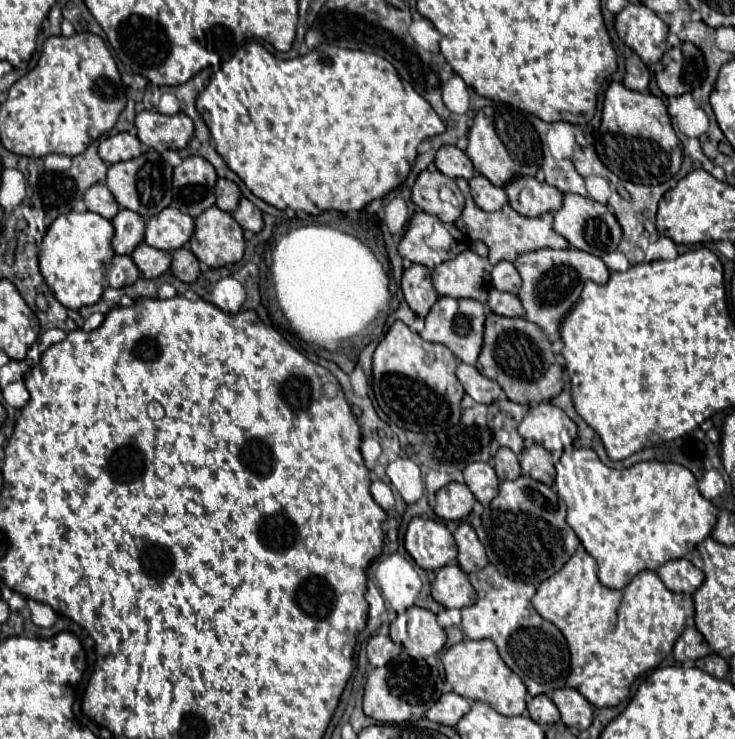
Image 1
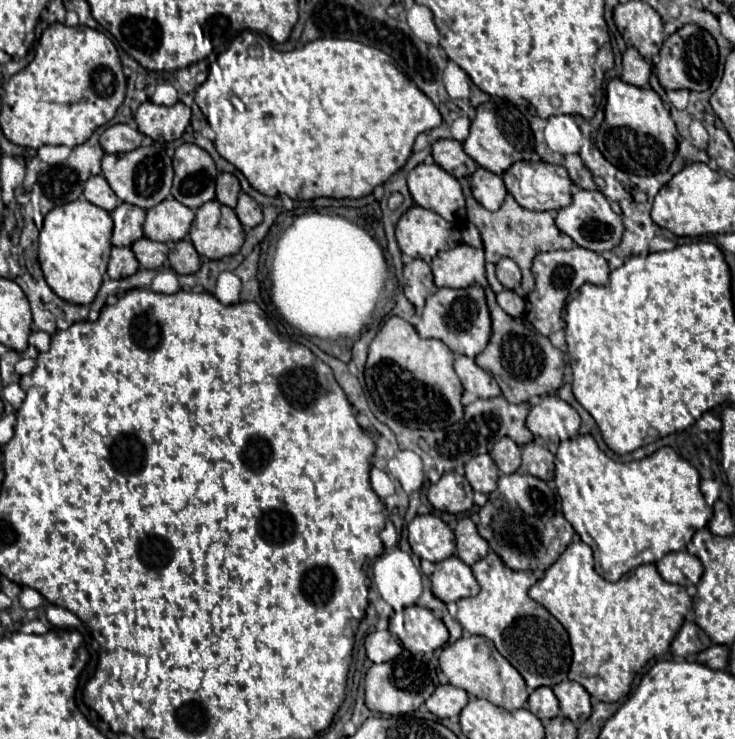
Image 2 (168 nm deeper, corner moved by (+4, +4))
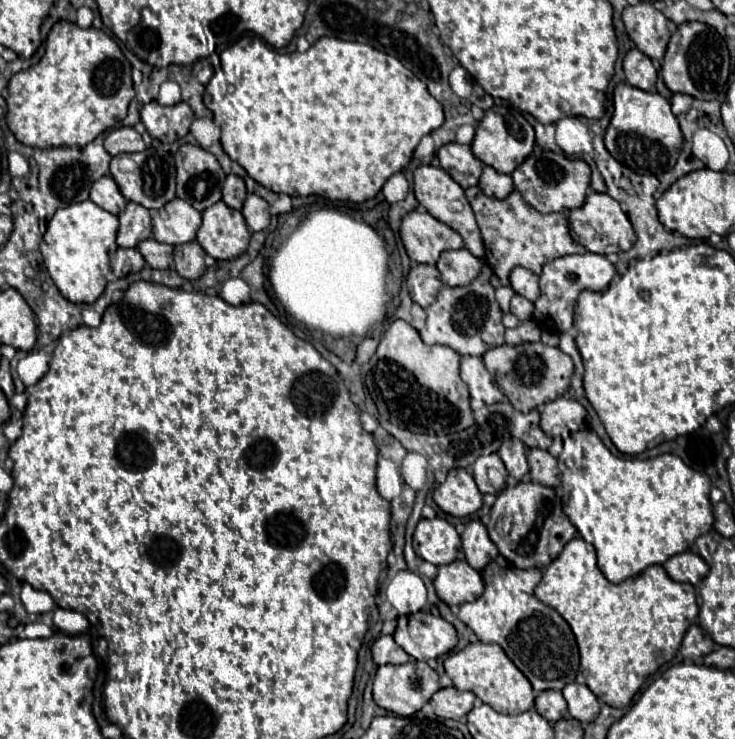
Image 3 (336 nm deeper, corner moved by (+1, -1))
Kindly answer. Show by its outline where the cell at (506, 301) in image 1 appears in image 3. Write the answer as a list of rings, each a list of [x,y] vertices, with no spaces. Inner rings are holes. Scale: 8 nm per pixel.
[[[515,295],[511,299],[511,313],[517,317],[517,319],[529,319],[533,315],[533,303],[527,301],[525,297],[521,295]]]

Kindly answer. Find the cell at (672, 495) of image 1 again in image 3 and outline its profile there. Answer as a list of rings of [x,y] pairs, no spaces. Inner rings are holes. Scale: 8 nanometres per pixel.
[[[585,429],[573,433],[565,441],[563,453],[559,455],[559,469],[563,481],[563,511],[581,537],[595,547],[597,565],[611,583],[621,583],[627,577],[639,575],[651,565],[663,565],[669,557],[687,551],[699,535],[713,527],[709,477],[693,471],[673,453],[657,455],[645,461],[621,459],[611,455],[595,431]]]

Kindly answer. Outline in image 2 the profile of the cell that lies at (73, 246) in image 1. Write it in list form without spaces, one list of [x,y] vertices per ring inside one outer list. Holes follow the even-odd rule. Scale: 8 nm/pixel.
[[[74,200],[56,206],[44,216],[38,240],[38,262],[48,286],[66,302],[90,304],[106,280],[106,264],[110,256],[112,218],[100,206],[88,200]]]

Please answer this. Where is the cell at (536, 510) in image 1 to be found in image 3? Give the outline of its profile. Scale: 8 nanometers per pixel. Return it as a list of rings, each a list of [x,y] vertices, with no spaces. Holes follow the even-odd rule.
[[[519,481],[515,487],[505,487],[495,505],[491,507],[491,519],[487,523],[491,541],[497,545],[499,553],[519,569],[543,567],[543,559],[553,561],[563,551],[565,543],[575,537],[575,527],[567,519],[561,507],[561,499],[551,487],[539,483]]]

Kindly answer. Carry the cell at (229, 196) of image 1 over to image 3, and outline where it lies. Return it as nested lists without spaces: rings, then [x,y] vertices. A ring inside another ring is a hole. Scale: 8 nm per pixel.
[[[229,175],[223,187],[223,203],[229,205],[231,209],[241,209],[245,201],[245,183],[237,175]]]

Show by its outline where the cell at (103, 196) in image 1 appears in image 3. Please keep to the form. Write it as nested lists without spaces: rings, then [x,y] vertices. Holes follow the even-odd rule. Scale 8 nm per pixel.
[[[109,175],[95,181],[95,185],[91,187],[91,201],[97,203],[99,207],[103,207],[105,211],[113,213],[113,215],[119,215],[127,205],[117,183]]]

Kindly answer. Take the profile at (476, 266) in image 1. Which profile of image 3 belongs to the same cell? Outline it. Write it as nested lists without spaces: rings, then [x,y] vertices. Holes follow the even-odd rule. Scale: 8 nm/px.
[[[467,249],[457,251],[443,251],[437,269],[441,273],[441,281],[449,287],[463,287],[477,279],[483,271],[483,259],[471,255]]]

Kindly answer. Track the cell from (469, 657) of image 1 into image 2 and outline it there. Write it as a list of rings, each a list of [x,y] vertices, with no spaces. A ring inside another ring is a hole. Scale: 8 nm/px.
[[[466,636],[454,644],[444,646],[440,654],[440,668],[452,686],[462,688],[476,698],[484,698],[500,708],[516,710],[522,708],[528,700],[526,682],[520,672],[504,656],[500,656],[494,644],[484,636]]]

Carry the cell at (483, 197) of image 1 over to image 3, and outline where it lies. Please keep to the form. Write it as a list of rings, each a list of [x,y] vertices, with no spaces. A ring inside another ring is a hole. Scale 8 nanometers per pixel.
[[[483,167],[483,173],[479,177],[479,189],[487,195],[487,197],[495,197],[495,199],[505,199],[511,191],[513,191],[513,181],[509,175],[501,175],[497,173],[493,167]]]

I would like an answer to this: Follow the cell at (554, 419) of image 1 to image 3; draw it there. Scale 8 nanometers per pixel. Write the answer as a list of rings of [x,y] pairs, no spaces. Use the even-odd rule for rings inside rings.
[[[561,396],[548,402],[541,411],[541,429],[549,437],[566,439],[589,425],[586,409],[577,401]]]

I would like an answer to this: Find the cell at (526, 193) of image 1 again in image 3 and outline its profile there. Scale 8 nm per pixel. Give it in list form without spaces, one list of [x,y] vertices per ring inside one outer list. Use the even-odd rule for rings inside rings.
[[[543,151],[541,157],[527,157],[527,161],[523,161],[523,165],[519,165],[519,169],[511,173],[515,189],[523,195],[525,203],[539,213],[555,213],[563,209],[577,209],[579,205],[583,205],[585,191],[589,187],[589,175],[591,169],[585,161],[567,159],[565,155],[553,151]],[[537,195],[545,195],[545,201],[539,201]]]

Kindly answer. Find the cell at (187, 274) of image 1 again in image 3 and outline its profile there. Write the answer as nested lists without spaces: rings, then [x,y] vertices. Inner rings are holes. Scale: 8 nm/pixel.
[[[197,241],[175,245],[175,269],[183,279],[199,279],[205,273],[205,251]]]

